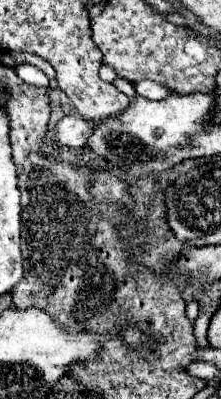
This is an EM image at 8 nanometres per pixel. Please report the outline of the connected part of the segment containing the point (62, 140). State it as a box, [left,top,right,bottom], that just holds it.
[53,117,91,149]

